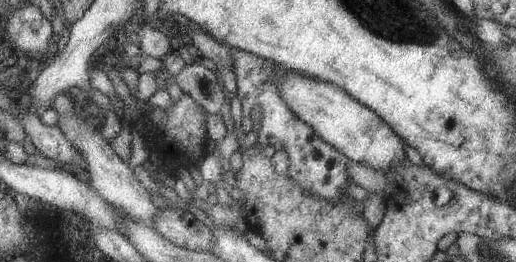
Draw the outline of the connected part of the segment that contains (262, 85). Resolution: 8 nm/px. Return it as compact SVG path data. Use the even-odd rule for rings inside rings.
M233 48L233 58L235 58L233 76L237 80L237 98L241 102L241 112L243 112L241 126L245 134L251 130L257 130L259 144L263 148L273 146L275 152L283 150L291 162L287 168L287 174L301 188L307 188L309 192L323 196L327 200L339 200L339 196L345 194L345 182L349 180L345 172L347 158L339 154L335 148L331 148L327 142L319 140L319 136L315 136L315 132L305 122L297 120L295 114L291 114L291 110L283 104L283 100L279 100L277 90L269 78L269 70L273 68L271 62L235 48Z

